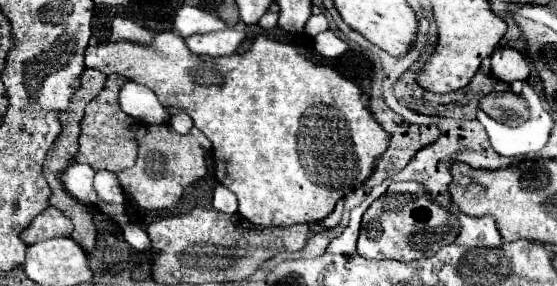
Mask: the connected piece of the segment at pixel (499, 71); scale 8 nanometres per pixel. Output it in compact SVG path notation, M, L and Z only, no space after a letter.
M496 48L490 58L490 72L500 82L512 84L516 80L526 80L530 74L526 58L512 48Z

